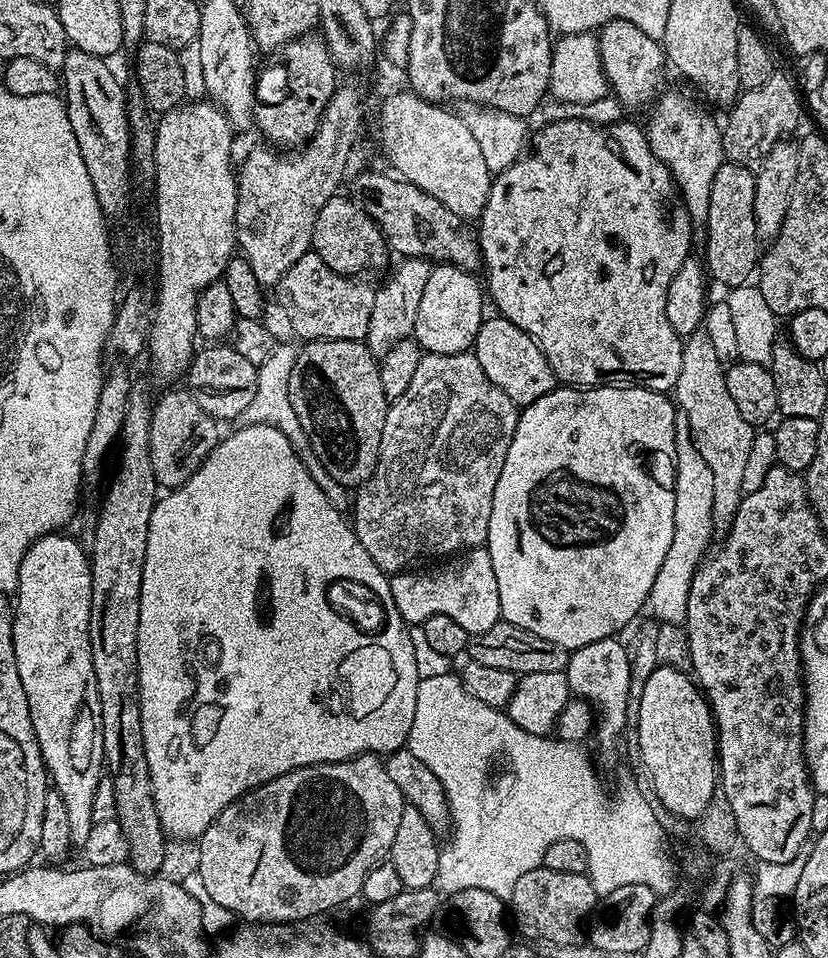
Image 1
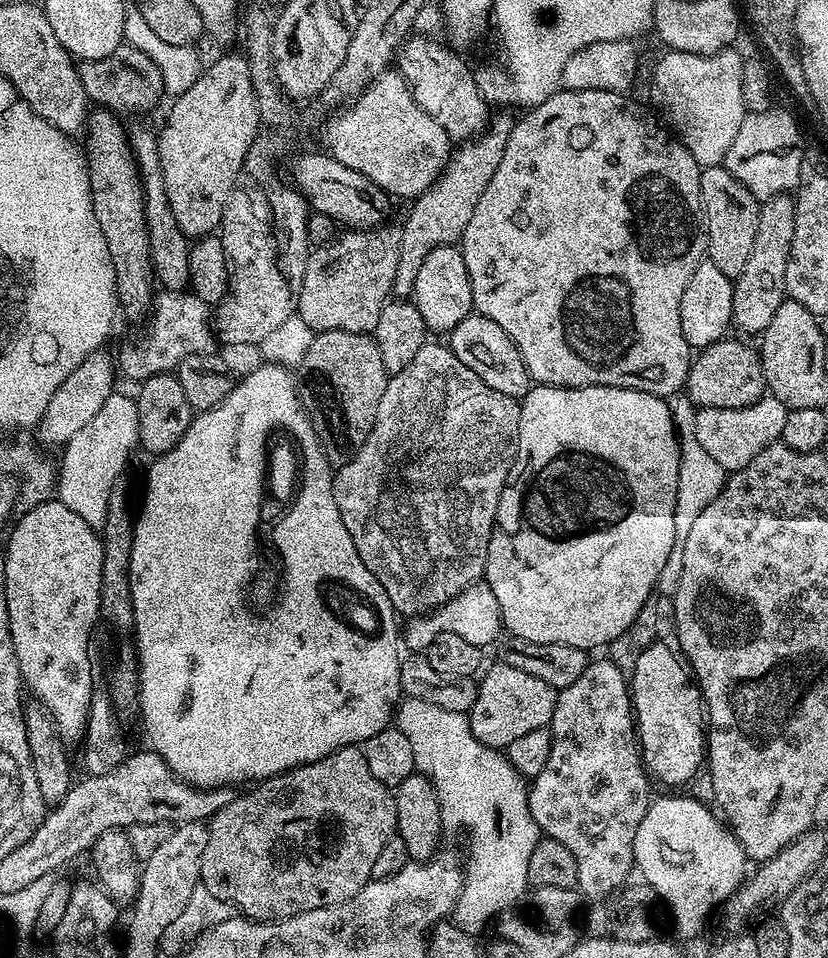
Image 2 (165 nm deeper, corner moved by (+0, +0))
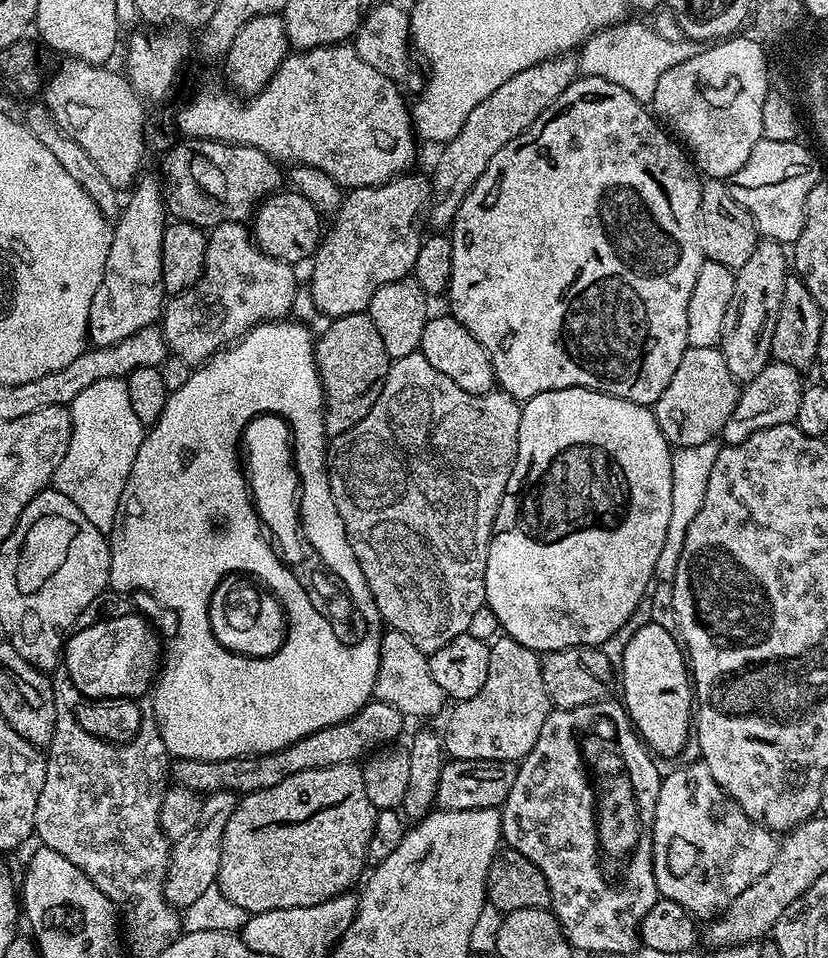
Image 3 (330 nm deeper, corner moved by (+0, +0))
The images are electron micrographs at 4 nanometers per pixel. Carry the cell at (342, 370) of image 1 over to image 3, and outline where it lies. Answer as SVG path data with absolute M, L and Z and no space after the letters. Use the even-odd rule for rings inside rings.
M367 312L335 317L325 333L318 336L316 369L320 371L320 384L324 388L324 430L329 437L349 432L378 402L390 363L382 337Z

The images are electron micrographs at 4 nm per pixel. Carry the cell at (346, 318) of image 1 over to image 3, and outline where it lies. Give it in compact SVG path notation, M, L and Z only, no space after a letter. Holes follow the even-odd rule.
M401 174L388 180L385 184L375 184L365 188L353 188L341 199L340 208L334 213L336 220L332 229L327 229L326 235L321 239L320 247L310 261L312 267L312 282L310 289L314 306L330 317L345 316L367 312L370 298L386 282L401 280L415 269L422 232L416 229L416 219L421 219L422 210L430 204L430 180L427 175L412 176Z

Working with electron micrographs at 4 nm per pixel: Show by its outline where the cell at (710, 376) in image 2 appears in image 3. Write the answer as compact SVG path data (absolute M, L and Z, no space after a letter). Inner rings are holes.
M689 346L682 354L682 362L678 362L678 370L674 370L674 378L670 378L670 386L662 390L654 406L662 434L673 449L700 446L707 440L716 440L724 431L726 418L730 418L734 406L738 406L740 389L741 385L734 374L730 374L730 366L726 366L726 358L719 347Z

